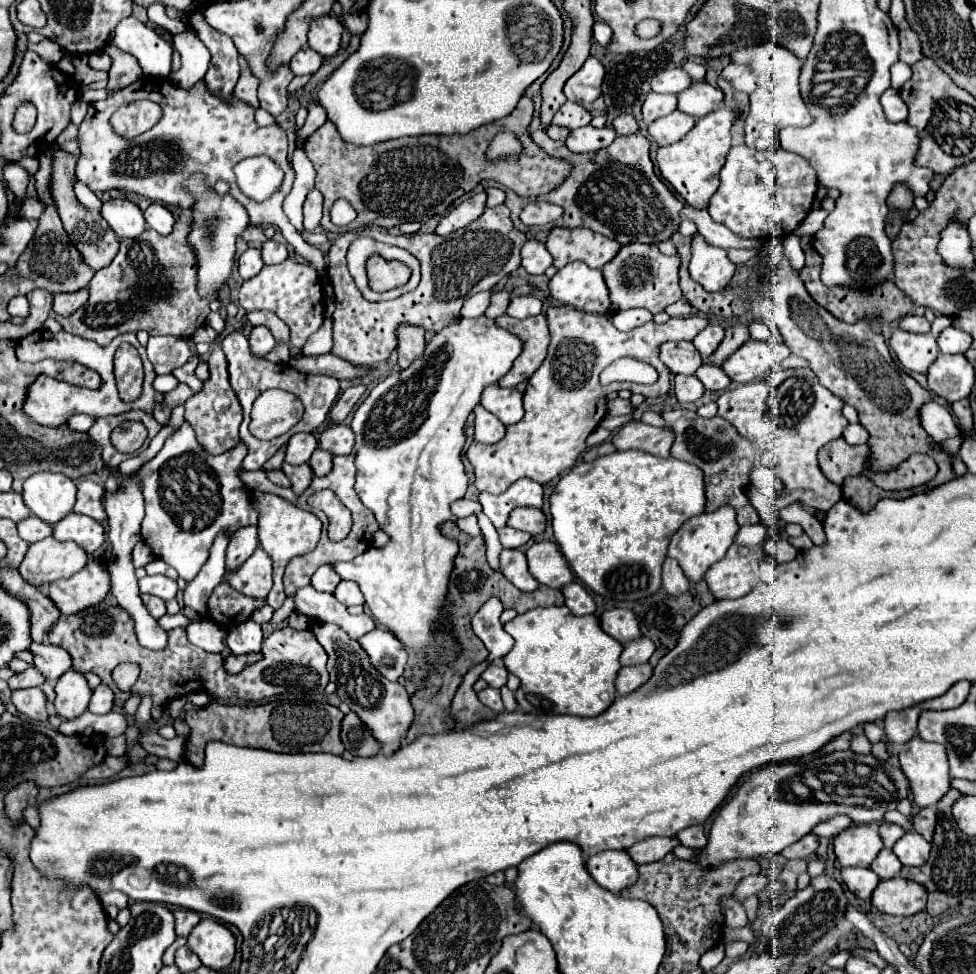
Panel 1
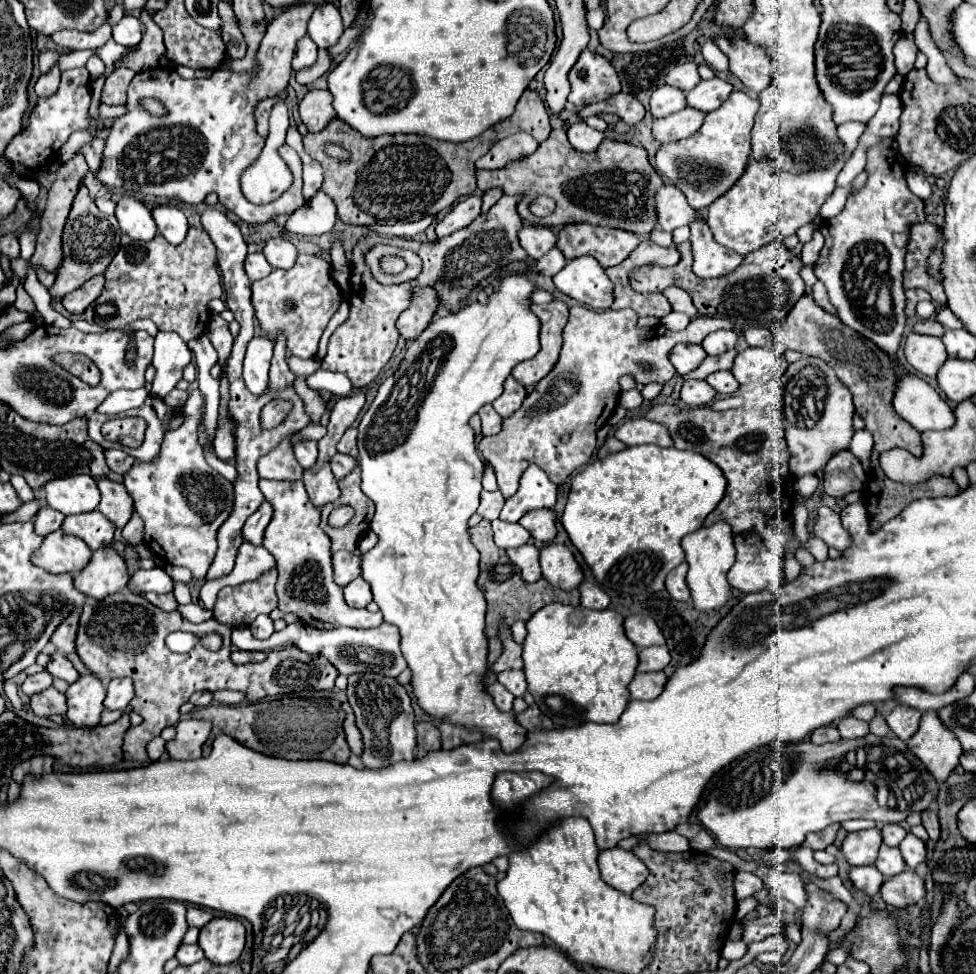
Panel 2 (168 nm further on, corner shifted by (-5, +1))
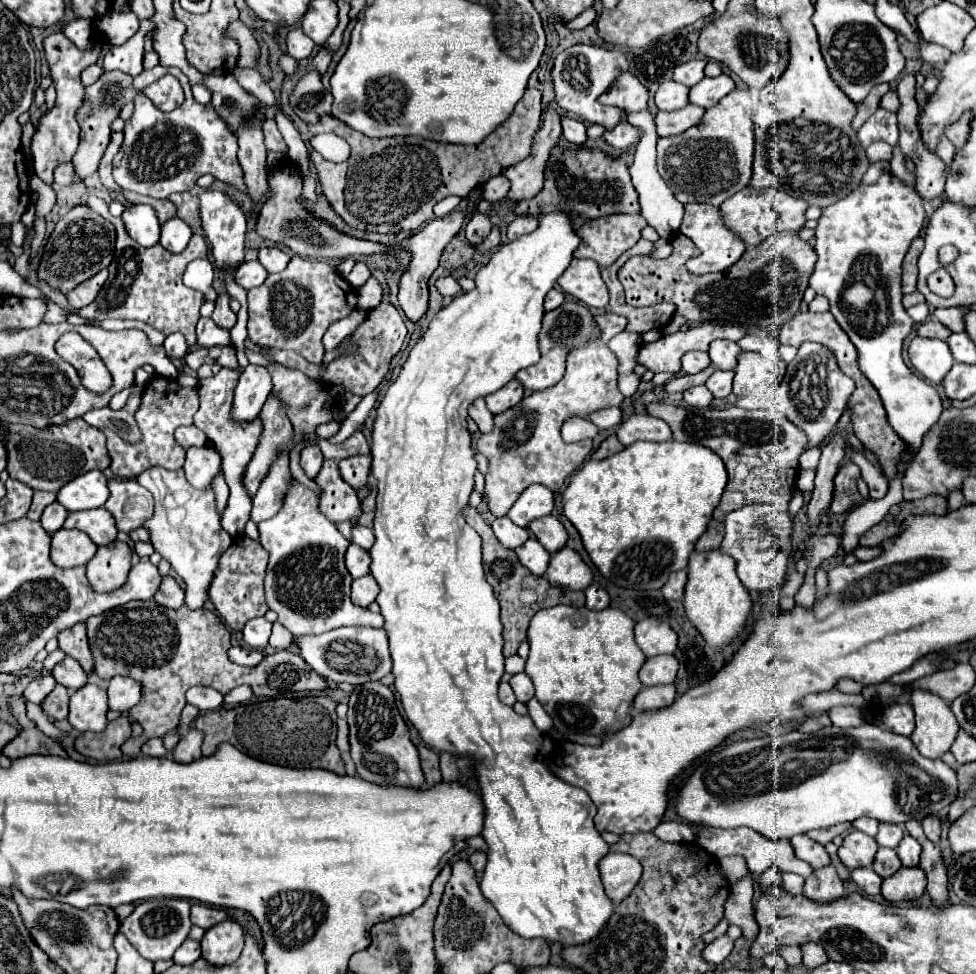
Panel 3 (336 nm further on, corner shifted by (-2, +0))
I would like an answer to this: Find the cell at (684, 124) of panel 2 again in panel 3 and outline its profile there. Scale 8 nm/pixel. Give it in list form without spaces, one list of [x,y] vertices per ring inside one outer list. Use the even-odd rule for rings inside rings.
[[[688,103],[682,109],[676,111],[658,111],[656,115],[656,127],[658,127],[658,137],[670,137],[670,135],[678,135],[694,125],[700,123],[704,115],[704,109],[698,105]]]

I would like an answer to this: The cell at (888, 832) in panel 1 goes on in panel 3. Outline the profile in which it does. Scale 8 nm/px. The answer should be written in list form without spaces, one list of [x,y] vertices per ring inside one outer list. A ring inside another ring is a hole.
[[[880,823],[876,841],[878,841],[878,845],[882,845],[882,847],[892,847],[892,849],[896,849],[902,837],[904,837],[902,827],[890,825],[890,823]]]

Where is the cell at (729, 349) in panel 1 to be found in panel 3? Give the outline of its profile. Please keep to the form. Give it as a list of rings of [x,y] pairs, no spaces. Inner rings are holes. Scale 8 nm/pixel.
[[[708,367],[708,369],[704,369],[702,373],[696,373],[696,375],[680,373],[680,375],[676,375],[674,379],[670,379],[670,381],[664,385],[664,391],[668,391],[668,393],[682,393],[682,391],[686,391],[688,387],[704,385],[706,379],[708,379],[712,373],[714,373],[714,367]]]

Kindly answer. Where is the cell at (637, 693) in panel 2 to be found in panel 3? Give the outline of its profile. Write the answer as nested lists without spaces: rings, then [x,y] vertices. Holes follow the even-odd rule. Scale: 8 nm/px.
[[[656,685],[656,687],[644,687],[636,699],[634,709],[644,711],[658,711],[664,707],[670,707],[676,699],[676,687],[674,685]]]

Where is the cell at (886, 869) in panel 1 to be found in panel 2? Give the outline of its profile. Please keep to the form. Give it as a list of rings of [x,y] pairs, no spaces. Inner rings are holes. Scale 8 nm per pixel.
[[[881,846],[879,850],[879,856],[877,856],[877,862],[875,862],[875,868],[885,876],[885,878],[891,878],[895,874],[901,874],[907,864],[899,852],[899,848],[891,848],[891,846]]]

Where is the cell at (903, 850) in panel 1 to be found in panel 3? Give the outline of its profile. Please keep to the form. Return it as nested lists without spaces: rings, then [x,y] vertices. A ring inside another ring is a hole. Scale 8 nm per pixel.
[[[906,833],[896,851],[898,851],[898,857],[900,857],[904,867],[918,865],[918,861],[920,861],[920,843],[912,835]]]

